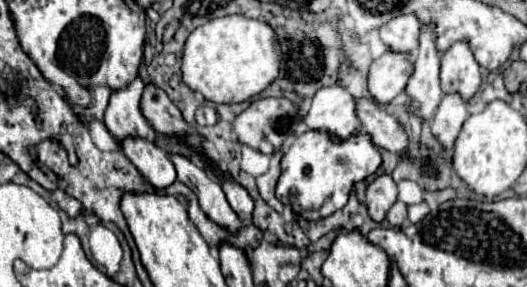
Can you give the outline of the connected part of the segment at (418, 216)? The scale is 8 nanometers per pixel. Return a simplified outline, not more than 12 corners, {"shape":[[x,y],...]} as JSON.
{"shape":[[425,202],[409,206],[409,222],[421,222],[429,214]]}

